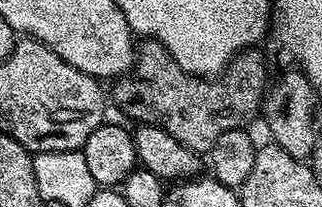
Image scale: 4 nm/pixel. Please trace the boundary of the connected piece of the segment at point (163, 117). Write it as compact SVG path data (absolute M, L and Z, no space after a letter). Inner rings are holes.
M145 41L136 48L132 70L141 79L129 79L121 77L112 84L113 99L117 107L129 119L134 119L134 124L148 125L150 127L162 127L175 141L187 145L187 149L198 153L207 153L211 145L223 133L235 131L246 126L245 122L259 111L263 103L263 92L265 87L265 63L257 49L246 49L239 55L235 55L229 62L228 67L216 76L212 81L205 77L188 75L184 68L175 62L165 51L162 43L156 41Z

